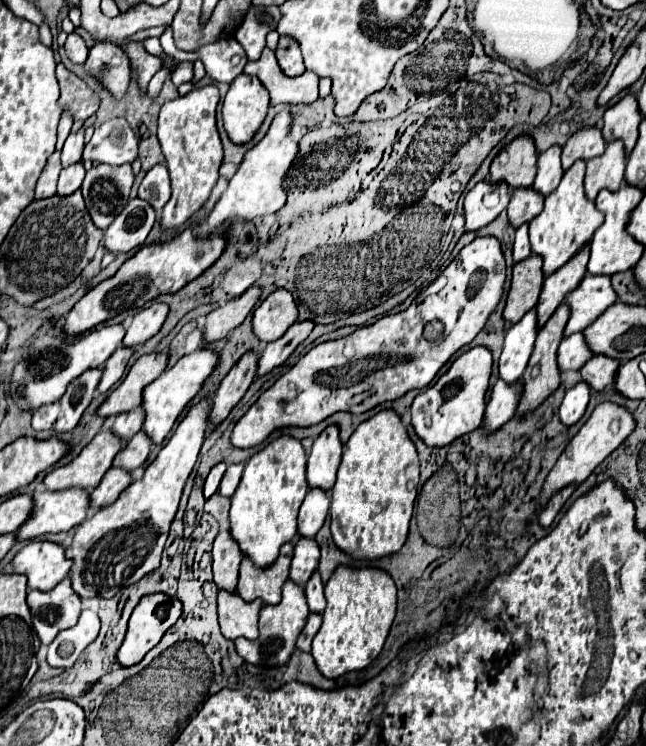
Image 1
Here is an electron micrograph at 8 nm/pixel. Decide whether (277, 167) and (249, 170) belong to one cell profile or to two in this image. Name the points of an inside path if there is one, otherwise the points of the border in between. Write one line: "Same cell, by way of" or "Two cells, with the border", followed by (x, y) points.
Same cell, by way of (263, 171)

